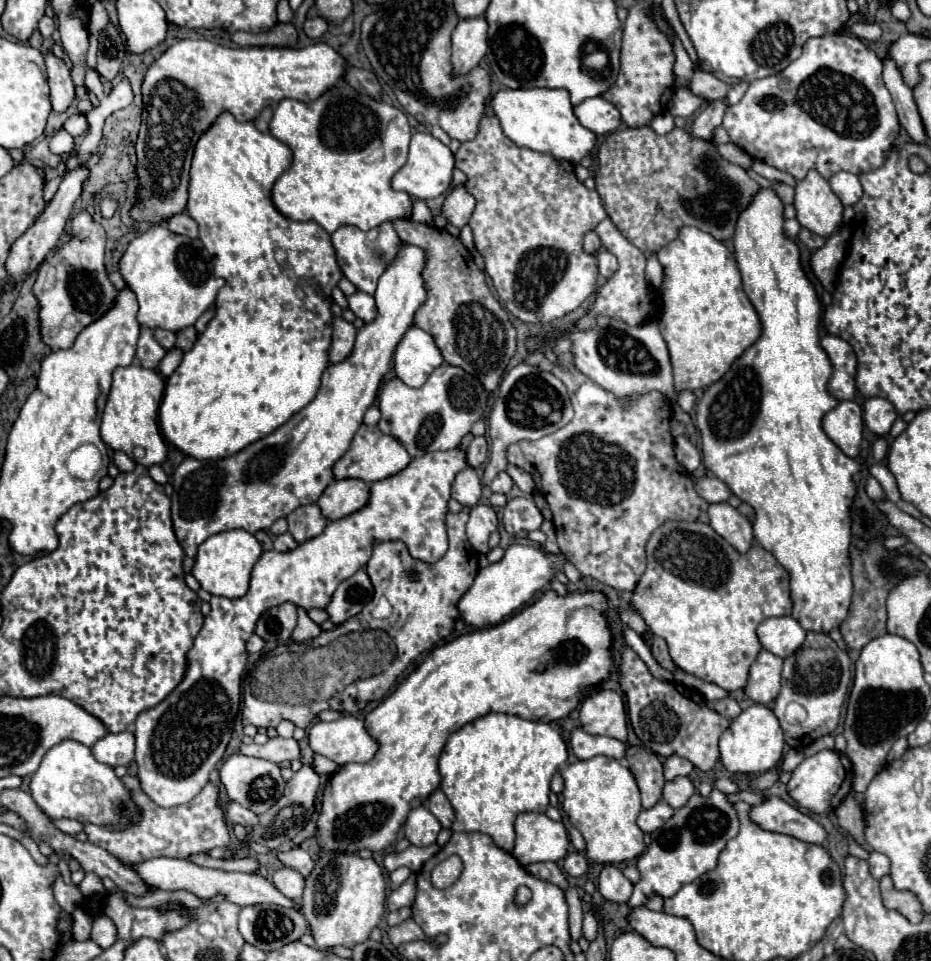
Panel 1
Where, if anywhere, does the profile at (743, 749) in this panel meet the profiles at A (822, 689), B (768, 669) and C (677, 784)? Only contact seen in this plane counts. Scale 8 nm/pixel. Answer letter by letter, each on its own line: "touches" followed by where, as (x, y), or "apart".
A: touches (779, 724)
B: touches (763, 704)
C: apart

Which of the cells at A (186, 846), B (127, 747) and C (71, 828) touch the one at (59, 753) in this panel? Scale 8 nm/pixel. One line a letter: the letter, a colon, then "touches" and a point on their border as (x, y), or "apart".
A: touches (133, 804)
B: touches (98, 760)
C: touches (69, 818)

